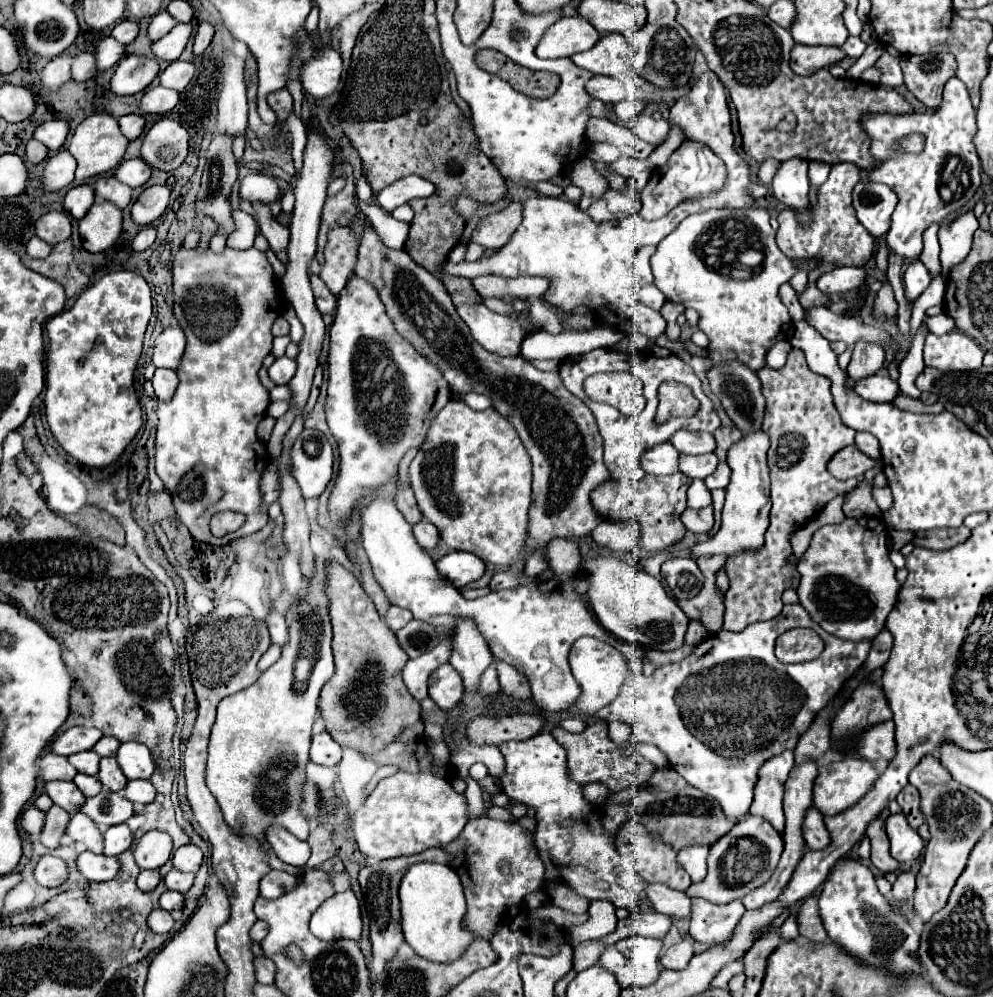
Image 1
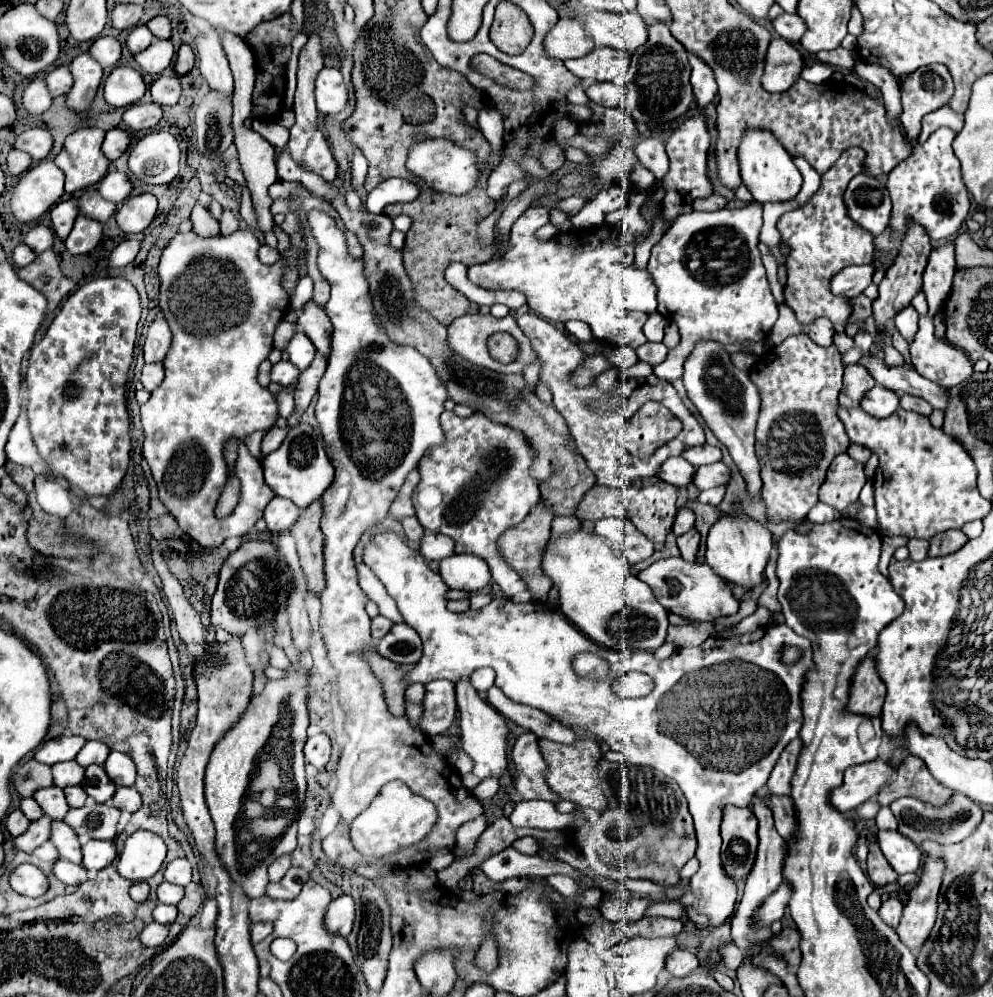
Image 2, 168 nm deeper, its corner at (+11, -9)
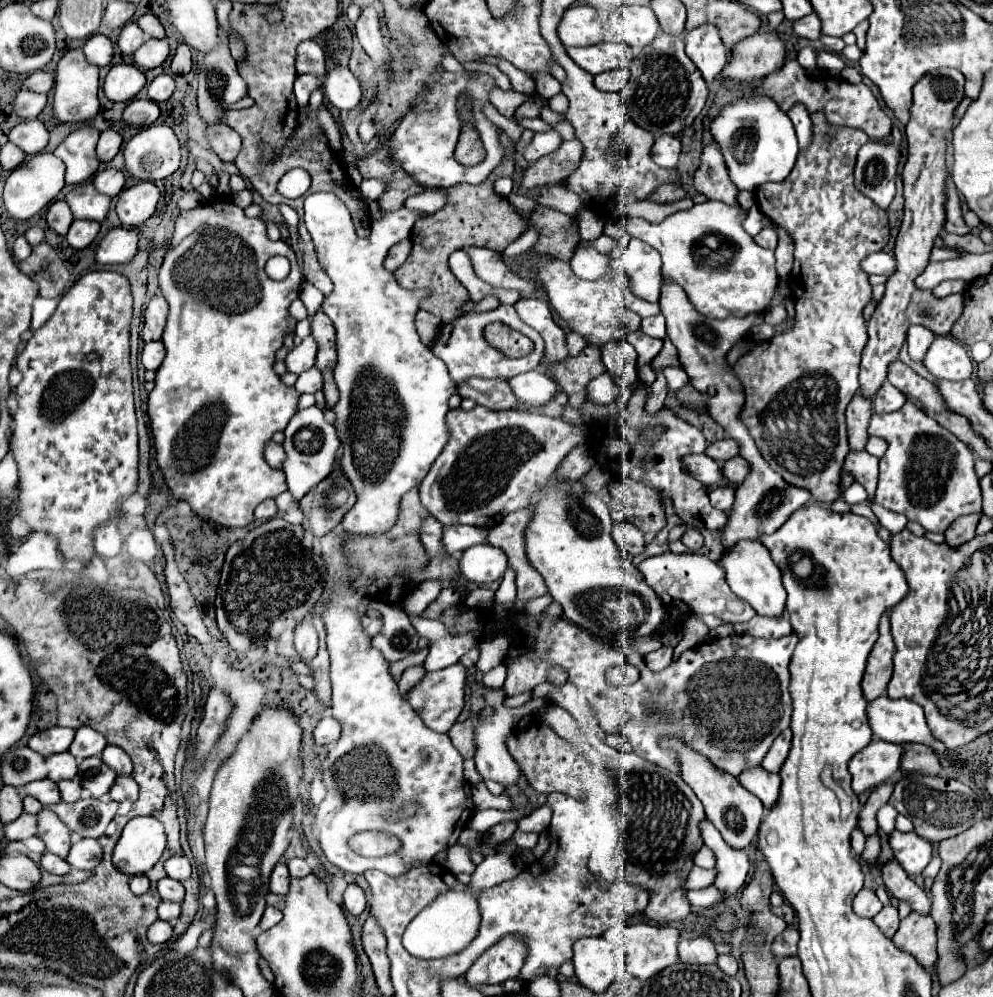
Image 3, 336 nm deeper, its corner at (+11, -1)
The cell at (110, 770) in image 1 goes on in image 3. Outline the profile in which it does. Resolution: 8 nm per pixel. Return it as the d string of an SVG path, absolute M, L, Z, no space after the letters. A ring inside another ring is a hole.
M99 756L85 758L79 766L79 782L85 790L91 792L93 798L101 798L103 794L107 794L115 778L117 774Z

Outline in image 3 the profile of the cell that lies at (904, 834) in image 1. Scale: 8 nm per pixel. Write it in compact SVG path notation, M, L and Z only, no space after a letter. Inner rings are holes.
M895 832L891 834L889 844L895 852L897 862L909 876L919 876L925 870L925 866L931 862L933 846L921 836L917 836L915 832L909 832L909 834Z

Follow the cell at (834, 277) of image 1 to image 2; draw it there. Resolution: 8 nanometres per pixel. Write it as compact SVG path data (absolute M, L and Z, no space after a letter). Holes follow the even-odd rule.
M845 266L837 276L831 278L831 292L845 298L857 298L869 284L875 268L869 266Z

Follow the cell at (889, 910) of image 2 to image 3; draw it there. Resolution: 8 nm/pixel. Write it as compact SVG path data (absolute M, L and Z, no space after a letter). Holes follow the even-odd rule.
M893 904L883 906L883 910L873 918L873 922L881 928L881 932L889 938L893 938L893 934L899 928L899 916L897 916L897 908Z

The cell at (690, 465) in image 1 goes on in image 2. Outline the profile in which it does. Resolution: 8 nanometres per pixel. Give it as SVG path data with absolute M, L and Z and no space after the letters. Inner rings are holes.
M713 462L709 466L699 466L697 474L693 476L693 484L697 490L707 490L711 486L727 484L729 480L729 468L723 462Z

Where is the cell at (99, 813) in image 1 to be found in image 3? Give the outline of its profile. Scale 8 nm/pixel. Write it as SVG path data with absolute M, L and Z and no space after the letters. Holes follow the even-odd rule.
M95 798L77 800L73 804L57 802L51 808L61 822L67 824L71 832L77 832L83 838L101 838L107 824L113 820L117 812L117 802L101 802Z

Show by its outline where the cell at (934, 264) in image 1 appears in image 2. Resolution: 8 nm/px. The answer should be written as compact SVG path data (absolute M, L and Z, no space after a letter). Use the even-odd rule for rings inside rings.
M923 290L917 292L917 296L913 298L913 308L919 312L919 332L915 334L909 350L911 350L911 364L915 366L915 370L923 376L923 378L929 378L933 382L937 382L939 386L945 386L945 388L951 388L963 380L967 380L973 372L973 366L971 366L971 360L965 356L963 350L955 348L955 346L949 346L947 342L939 340L935 336L935 330L933 330L933 320L925 316L927 312L927 302L925 302L925 294Z

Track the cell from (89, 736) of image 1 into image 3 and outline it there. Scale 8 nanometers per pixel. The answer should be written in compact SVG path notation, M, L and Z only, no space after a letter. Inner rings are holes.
M53 726L53 728L47 728L47 730L33 734L29 738L27 746L31 750L39 752L41 756L51 756L51 754L57 754L57 752L65 752L69 748L73 736L75 736L75 730Z

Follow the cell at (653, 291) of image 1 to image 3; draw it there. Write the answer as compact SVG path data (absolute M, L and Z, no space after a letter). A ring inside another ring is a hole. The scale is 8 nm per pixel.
M631 238L623 262L631 278L633 292L647 302L657 302L661 286L661 256L657 250L637 238Z

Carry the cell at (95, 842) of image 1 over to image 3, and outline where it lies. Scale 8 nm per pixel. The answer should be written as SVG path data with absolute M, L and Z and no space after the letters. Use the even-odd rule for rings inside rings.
M43 808L37 814L37 836L45 842L45 848L59 856L65 858L69 852L69 828L57 818L57 814L53 814L51 810Z

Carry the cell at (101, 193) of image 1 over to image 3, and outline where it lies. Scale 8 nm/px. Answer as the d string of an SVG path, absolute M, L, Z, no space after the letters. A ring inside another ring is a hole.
M79 184L65 194L65 202L69 204L75 220L101 222L109 212L111 198L99 194L91 184Z

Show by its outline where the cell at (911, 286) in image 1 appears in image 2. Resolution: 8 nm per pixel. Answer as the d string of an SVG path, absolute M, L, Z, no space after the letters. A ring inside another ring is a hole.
M905 306L905 310L901 310L901 314L897 314L895 318L895 326L907 342L911 342L917 332L917 320L919 320L919 314L913 306Z

